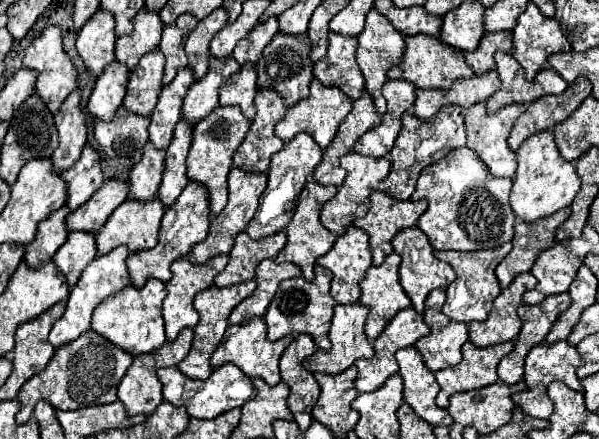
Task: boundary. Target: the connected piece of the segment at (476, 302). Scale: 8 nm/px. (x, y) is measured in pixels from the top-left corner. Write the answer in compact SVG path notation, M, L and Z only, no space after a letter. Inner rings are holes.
M511 243L499 245L497 249L487 251L435 251L435 257L449 263L455 271L455 281L447 287L447 301L443 305L443 313L453 321L485 321L495 297L501 293L499 281L495 277L495 267L501 263L501 259L511 251Z

